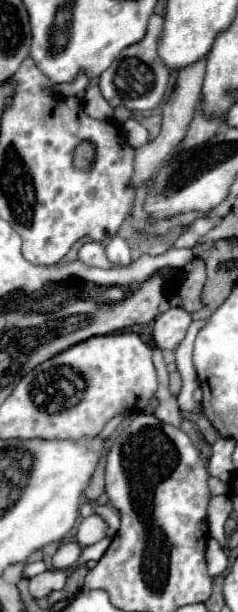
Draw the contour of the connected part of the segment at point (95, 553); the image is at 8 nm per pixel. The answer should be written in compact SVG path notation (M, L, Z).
M105 537L105 539L101 539L101 541L97 541L95 545L89 545L89 547L85 547L85 551L83 551L83 555L81 555L81 559L73 565L73 567L69 567L69 569L75 569L77 565L81 565L81 563L87 563L87 561L99 561L101 557L103 557L103 553L107 551L107 547L109 547L109 543L111 543L111 537Z

